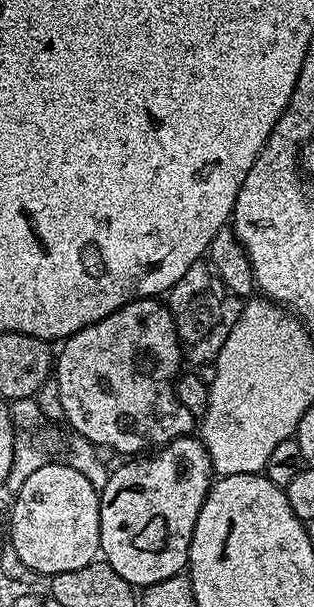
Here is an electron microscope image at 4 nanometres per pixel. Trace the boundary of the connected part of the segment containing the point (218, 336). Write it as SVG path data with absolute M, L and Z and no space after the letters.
M200 261L187 268L167 291L167 305L181 341L184 361L201 366L216 359L219 348L223 348L223 340L231 336L231 328L235 328L235 320L239 320L243 302L226 288L216 272Z

